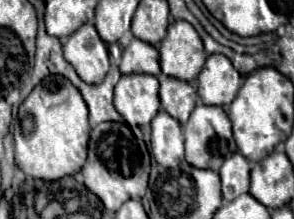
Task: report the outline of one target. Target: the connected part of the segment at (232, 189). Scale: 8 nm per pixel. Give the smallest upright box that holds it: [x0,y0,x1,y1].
[219,153,249,201]

